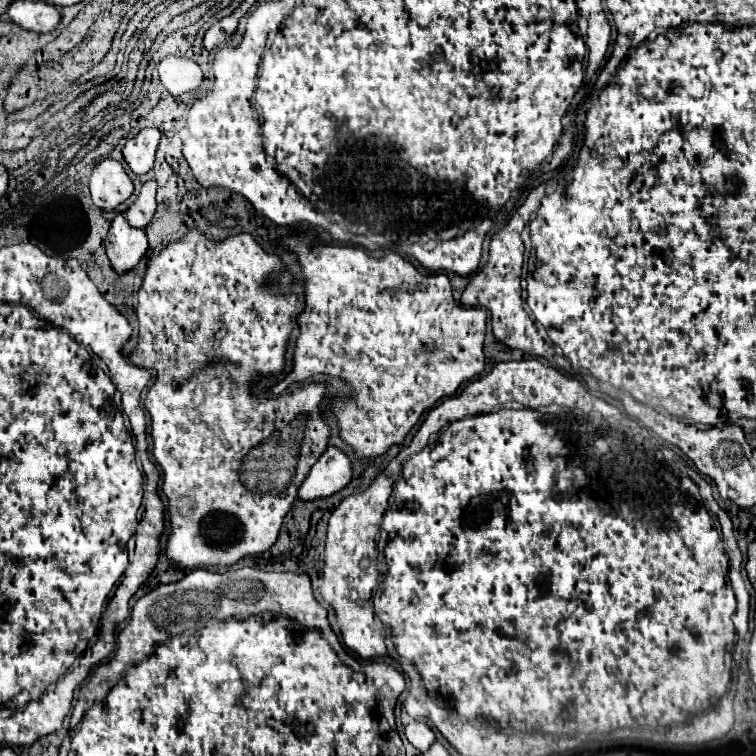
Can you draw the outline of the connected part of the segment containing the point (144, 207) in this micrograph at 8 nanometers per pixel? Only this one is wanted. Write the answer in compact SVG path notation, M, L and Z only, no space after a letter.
M156 180L144 182L138 198L126 210L126 220L132 226L136 226L136 228L146 228L148 226L148 222L152 220L154 210L156 210L154 196L156 196Z

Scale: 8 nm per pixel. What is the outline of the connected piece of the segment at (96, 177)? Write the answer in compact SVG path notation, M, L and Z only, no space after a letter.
M102 158L90 174L90 194L98 208L114 210L120 202L128 200L134 184L124 166L112 158Z

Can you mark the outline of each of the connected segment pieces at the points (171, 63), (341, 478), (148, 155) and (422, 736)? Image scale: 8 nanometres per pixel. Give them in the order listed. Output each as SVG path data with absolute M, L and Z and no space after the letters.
M164 56L158 64L158 74L160 74L164 88L172 96L192 92L204 80L200 66L194 60L184 58L184 56Z
M330 446L312 466L310 474L306 476L298 492L298 498L316 500L332 496L342 488L346 488L350 480L352 480L352 462L348 454L336 446Z
M154 126L142 128L134 138L126 140L122 154L124 154L124 160L132 172L146 174L152 168L158 140L160 140L160 132Z
M410 722L410 724L406 726L404 734L406 734L408 742L410 742L414 748L418 748L420 752L426 752L426 748L430 748L430 746L434 744L434 740L436 740L436 738L434 738L434 732L432 732L430 726L424 724L424 722Z

